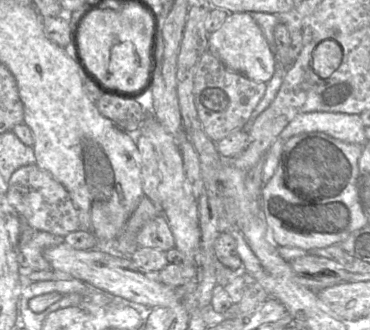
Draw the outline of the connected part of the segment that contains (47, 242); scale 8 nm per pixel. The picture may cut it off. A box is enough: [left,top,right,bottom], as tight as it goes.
[18,213,65,273]

